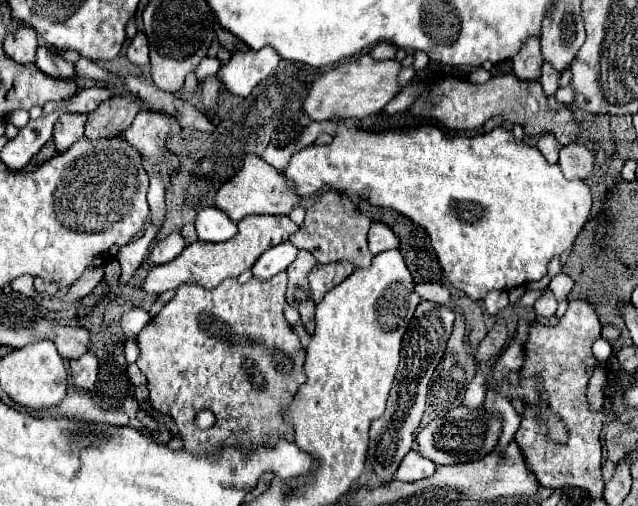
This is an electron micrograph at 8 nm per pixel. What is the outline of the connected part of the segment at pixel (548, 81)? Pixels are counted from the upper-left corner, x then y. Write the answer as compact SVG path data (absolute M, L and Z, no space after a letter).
M547 62L543 64L543 72L541 72L541 78L539 78L539 82L541 82L541 86L543 86L543 92L547 94L547 96L553 96L555 94L555 90L557 90L557 82L559 82L559 72L555 72Z

